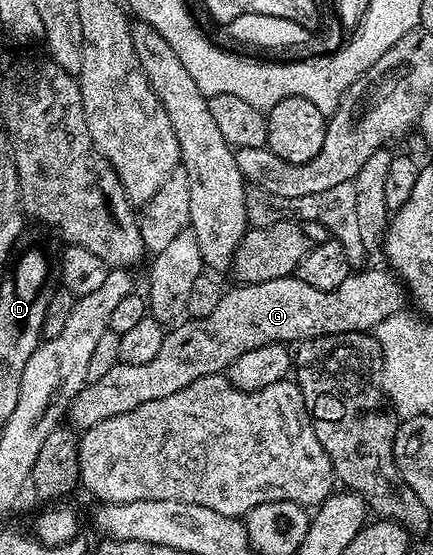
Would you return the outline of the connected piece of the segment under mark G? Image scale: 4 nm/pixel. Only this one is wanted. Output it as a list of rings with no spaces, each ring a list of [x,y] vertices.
[[[385,266],[369,267],[355,270],[344,281],[340,281],[336,289],[327,291],[316,289],[294,275],[285,275],[272,281],[234,285],[231,291],[230,288],[223,290],[220,305],[216,305],[216,310],[208,313],[208,317],[187,318],[171,326],[160,345],[160,353],[152,357],[152,361],[144,361],[144,365],[128,365],[119,361],[112,369],[108,369],[108,373],[104,373],[104,377],[100,377],[100,381],[87,383],[82,387],[78,396],[70,403],[69,422],[75,428],[85,429],[92,425],[100,425],[100,421],[108,421],[108,417],[120,417],[120,413],[132,413],[132,409],[137,409],[147,401],[160,401],[172,393],[180,393],[180,389],[192,385],[192,381],[200,381],[200,377],[223,374],[226,368],[232,365],[232,361],[236,361],[236,357],[248,353],[248,349],[260,349],[260,345],[269,343],[294,345],[303,339],[315,339],[321,335],[335,335],[349,331],[373,332],[374,327],[380,321],[384,321],[384,317],[397,315],[405,308],[402,306],[407,306],[408,296],[402,280],[393,271]]]

